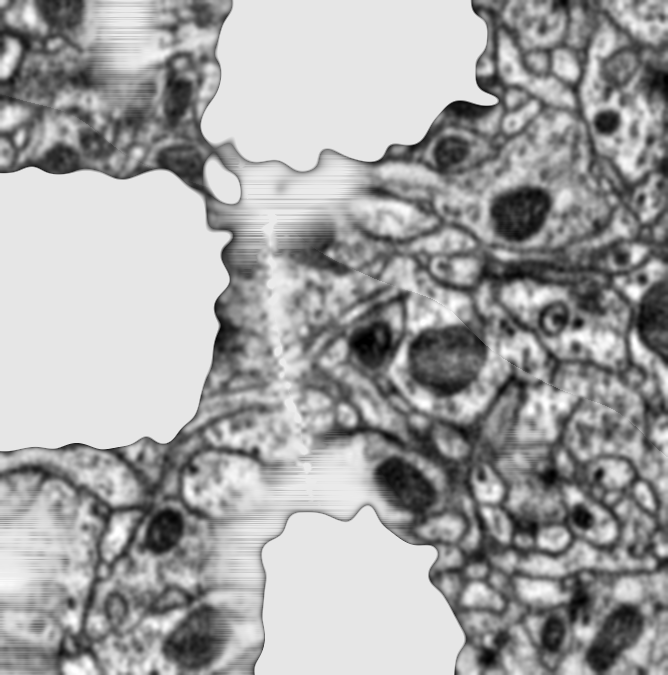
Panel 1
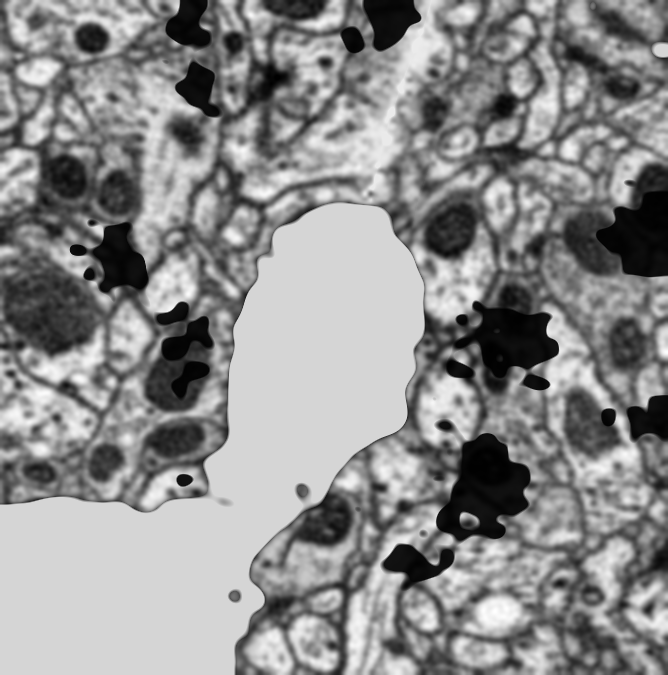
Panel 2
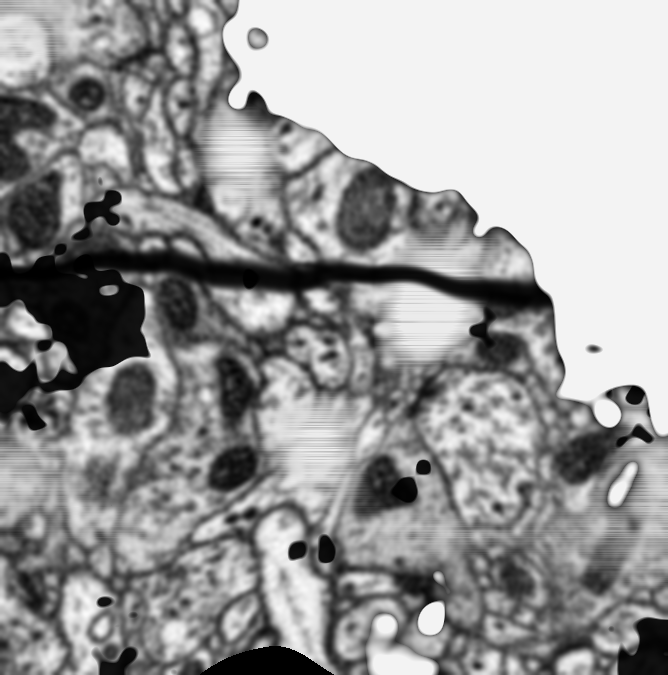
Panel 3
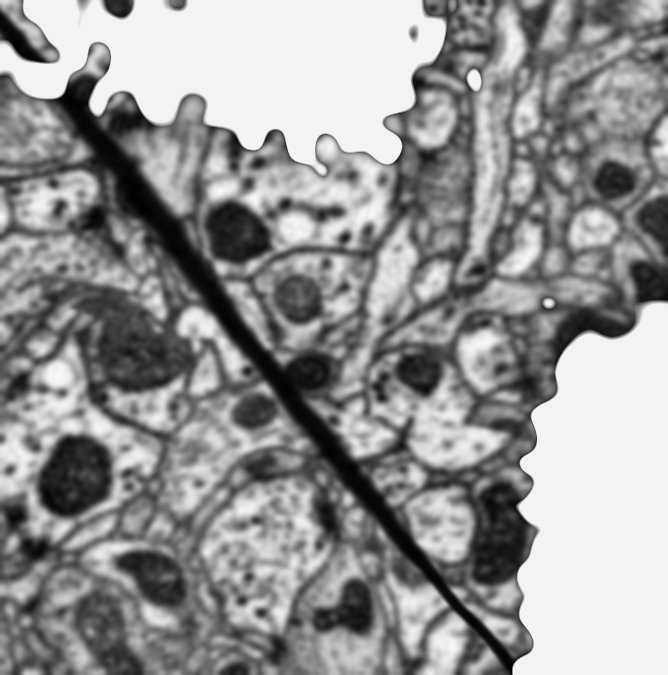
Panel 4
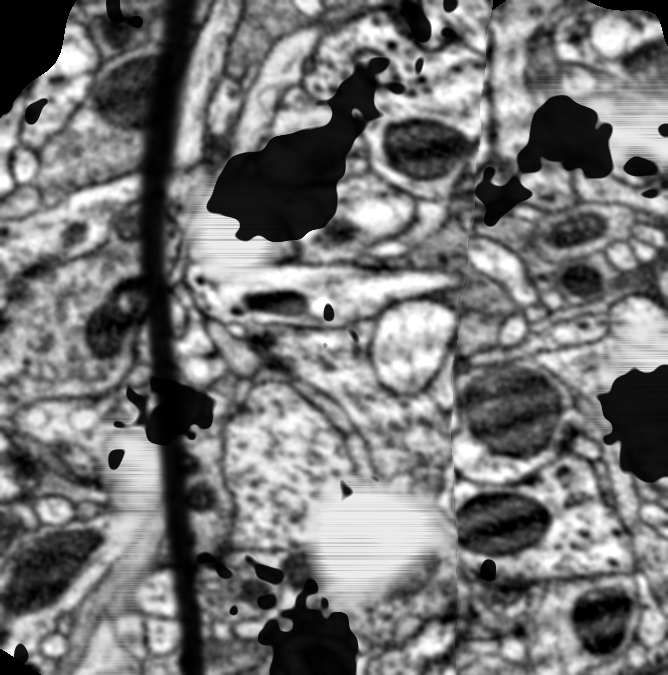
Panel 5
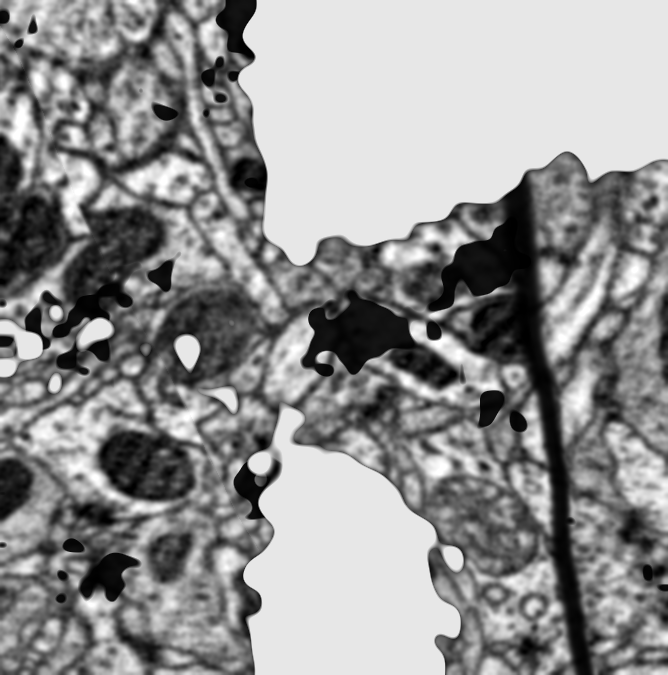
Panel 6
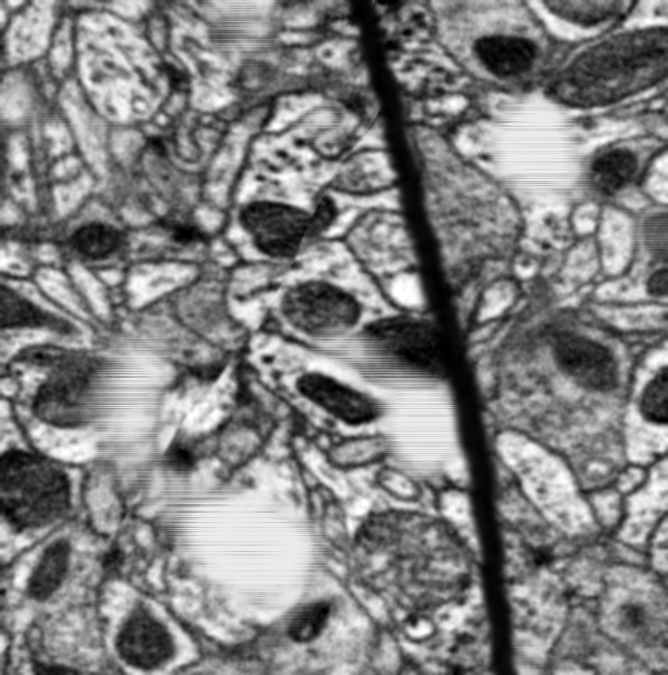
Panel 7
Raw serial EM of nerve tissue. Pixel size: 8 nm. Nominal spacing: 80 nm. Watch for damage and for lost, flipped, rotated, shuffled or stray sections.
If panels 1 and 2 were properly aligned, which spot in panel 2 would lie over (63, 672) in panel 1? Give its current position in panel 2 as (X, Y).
(612, 564)

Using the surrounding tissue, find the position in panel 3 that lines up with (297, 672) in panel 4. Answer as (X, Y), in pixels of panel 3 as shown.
(440, 562)

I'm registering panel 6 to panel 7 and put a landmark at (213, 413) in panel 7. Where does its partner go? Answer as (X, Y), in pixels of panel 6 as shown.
(295, 396)

